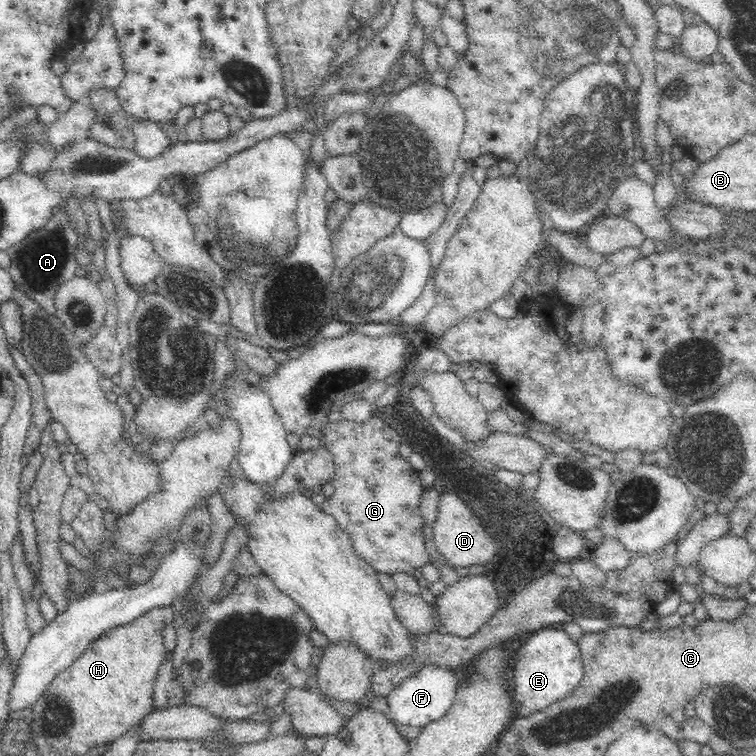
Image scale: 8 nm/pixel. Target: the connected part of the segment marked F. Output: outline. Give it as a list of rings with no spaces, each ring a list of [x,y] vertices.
[[[422,666],[418,668],[414,674],[410,674],[406,680],[402,680],[400,686],[396,686],[387,696],[387,703],[390,706],[389,720],[393,720],[396,724],[402,724],[404,728],[412,726],[420,730],[442,718],[444,714],[450,710],[454,704],[457,695],[458,679],[456,674],[450,668],[442,668],[441,666]]]

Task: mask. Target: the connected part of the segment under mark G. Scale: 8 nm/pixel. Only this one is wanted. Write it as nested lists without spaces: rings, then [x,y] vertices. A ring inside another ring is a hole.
[[[372,414],[362,423],[346,419],[328,422],[322,433],[320,444],[333,455],[336,469],[331,481],[334,493],[320,505],[321,511],[336,519],[338,526],[351,538],[355,553],[376,572],[390,575],[404,572],[416,579],[423,578],[421,568],[430,562],[422,533],[425,523],[419,509],[420,496],[426,487],[420,483],[419,472],[399,455],[401,441],[398,433],[378,414]]]

